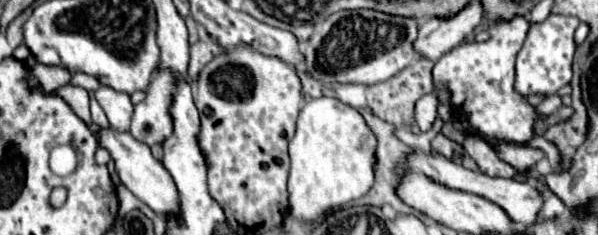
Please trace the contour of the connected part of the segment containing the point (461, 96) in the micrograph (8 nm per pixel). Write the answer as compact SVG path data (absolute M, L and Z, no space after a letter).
M514 16L506 22L494 20L486 42L460 44L444 54L434 66L436 88L450 90L454 110L464 114L466 120L484 136L494 136L516 144L524 144L532 138L532 126L540 114L514 90L514 60L530 26L528 16Z

